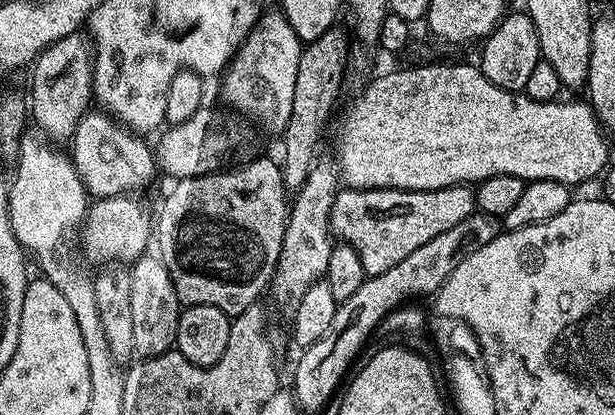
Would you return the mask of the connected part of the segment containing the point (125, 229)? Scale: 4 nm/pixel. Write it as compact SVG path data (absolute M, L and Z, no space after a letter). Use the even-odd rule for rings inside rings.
M131 196L101 198L90 203L81 227L81 254L99 264L130 264L148 253L147 241L153 238L153 222Z

